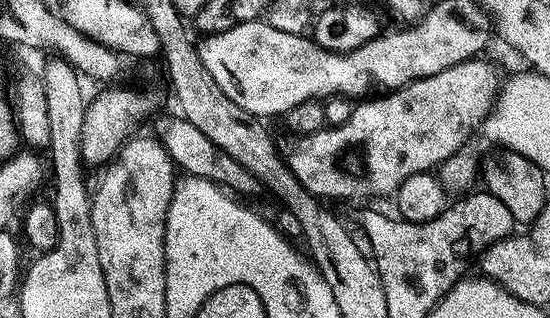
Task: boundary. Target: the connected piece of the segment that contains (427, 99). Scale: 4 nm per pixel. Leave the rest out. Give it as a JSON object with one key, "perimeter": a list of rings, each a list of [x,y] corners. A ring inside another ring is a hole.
{"perimeter":[[[473,59],[386,93],[383,98],[360,101],[343,126],[338,130],[324,128],[313,132],[313,142],[361,142],[369,150],[373,186],[377,190],[389,190],[394,197],[411,176],[430,173],[458,155],[471,134],[493,112],[503,80],[486,60]]]}

